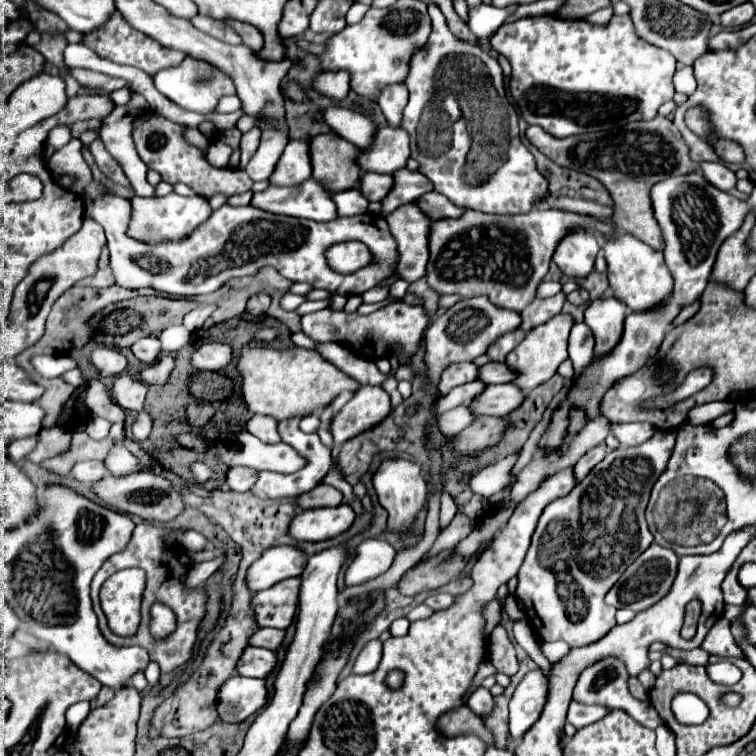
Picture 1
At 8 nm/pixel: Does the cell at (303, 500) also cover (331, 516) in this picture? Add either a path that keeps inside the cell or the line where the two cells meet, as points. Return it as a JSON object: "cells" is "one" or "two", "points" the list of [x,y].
{"cells":"two","points":[[301,510],[315,509],[318,507],[338,507],[338,505],[341,505],[343,502]]}

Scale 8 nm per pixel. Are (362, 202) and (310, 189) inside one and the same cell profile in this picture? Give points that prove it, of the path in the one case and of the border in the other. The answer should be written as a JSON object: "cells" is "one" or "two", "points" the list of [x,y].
{"cells":"two","points":[[333,194],[333,200],[336,204],[339,216]]}

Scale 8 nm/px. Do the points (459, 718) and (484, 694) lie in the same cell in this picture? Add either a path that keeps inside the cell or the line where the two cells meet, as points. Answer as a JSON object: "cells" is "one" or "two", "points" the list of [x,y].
{"cells":"two","points":[[465,704],[472,710],[472,713],[474,713],[474,715],[477,715],[478,717],[480,717],[480,719],[484,720]]}

